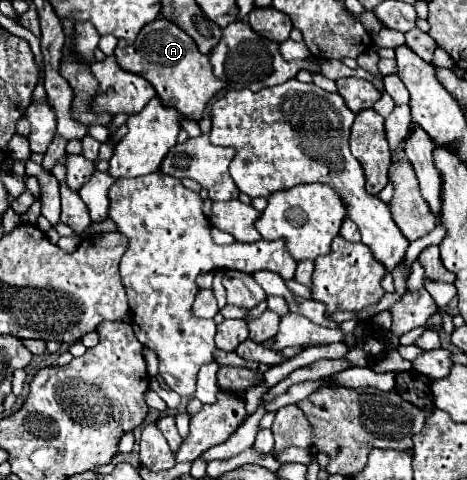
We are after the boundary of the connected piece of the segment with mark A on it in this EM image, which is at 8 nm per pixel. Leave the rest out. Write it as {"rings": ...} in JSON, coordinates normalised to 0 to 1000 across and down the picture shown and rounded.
{"rings":[[[340,35],[315,48],[298,65],[285,94],[272,94],[259,81],[246,102],[246,123],[263,148],[276,148],[315,165],[332,181],[336,202],[358,223],[375,223],[392,244],[405,244],[405,248],[430,248],[448,206],[482,181],[482,173],[456,156],[448,119],[426,110],[418,85],[392,60],[358,44],[353,35]]]}

